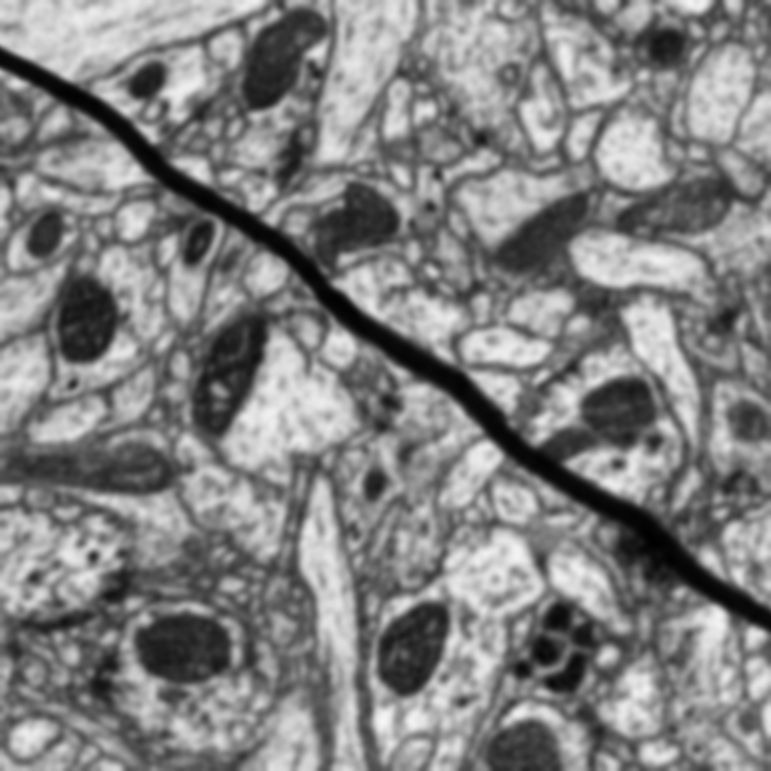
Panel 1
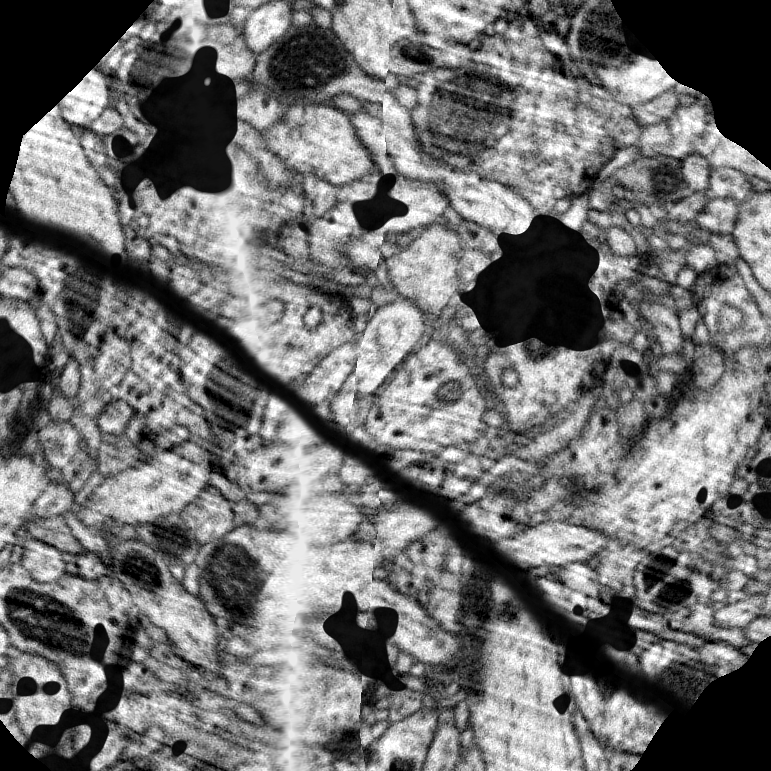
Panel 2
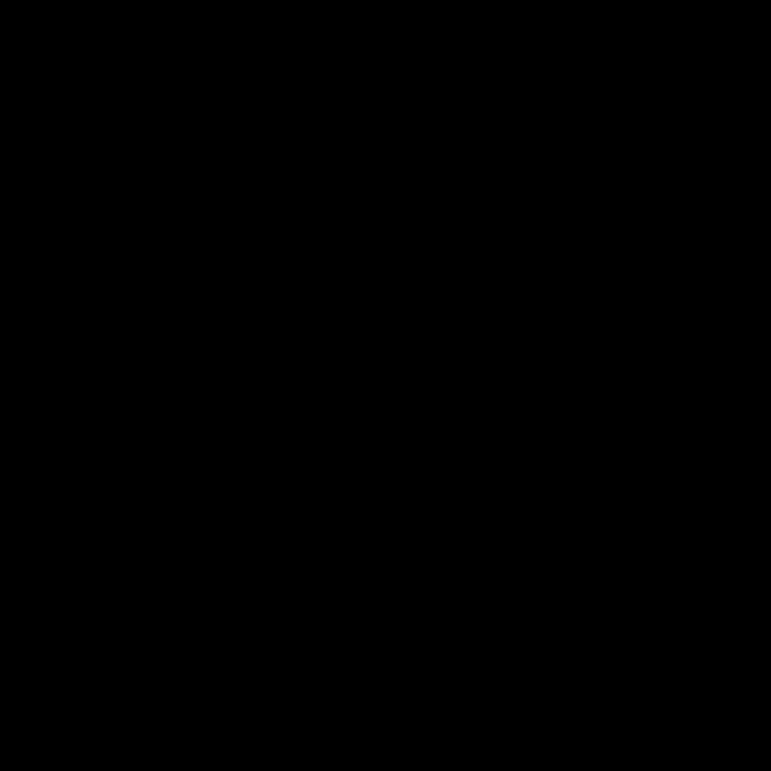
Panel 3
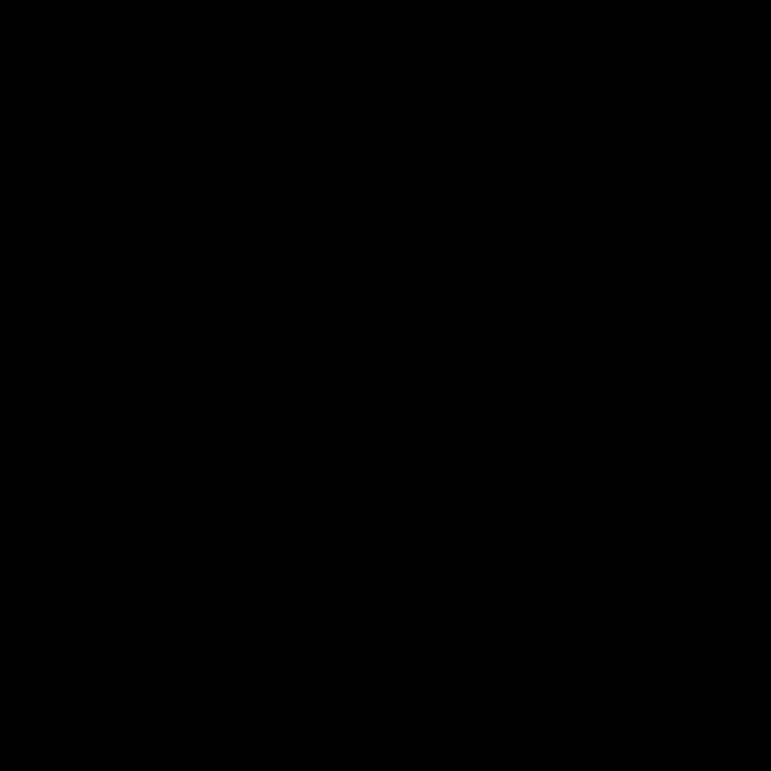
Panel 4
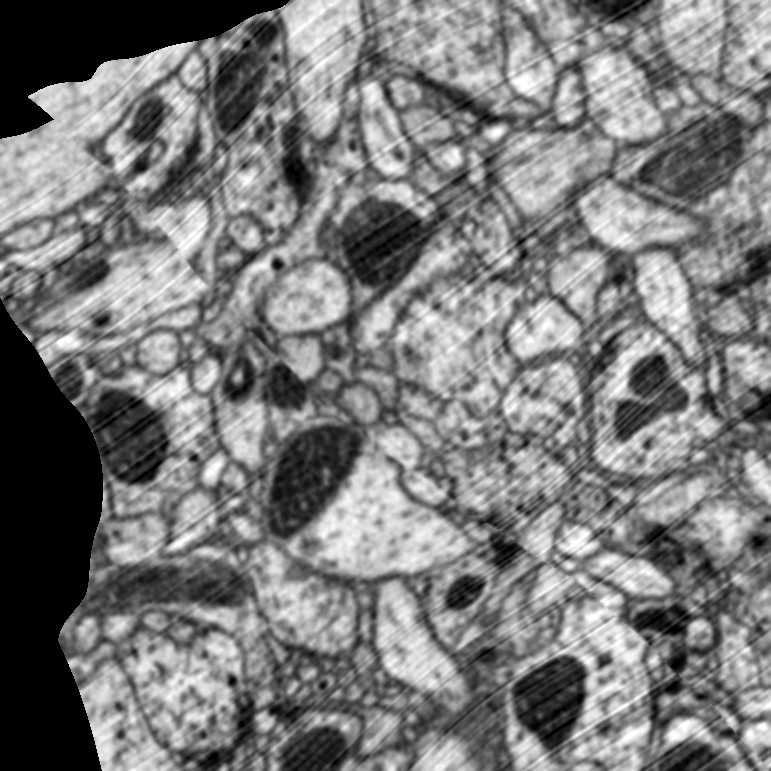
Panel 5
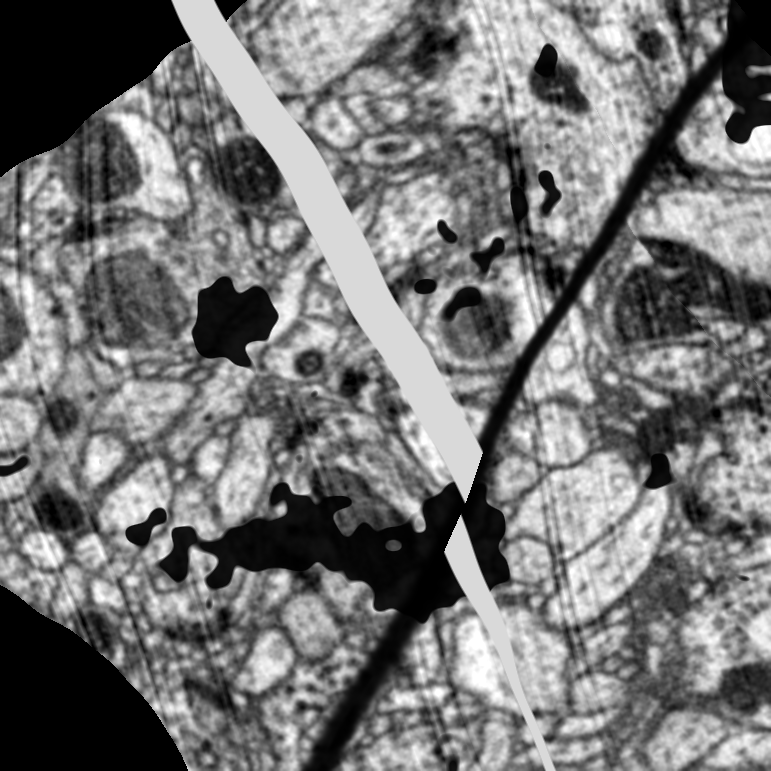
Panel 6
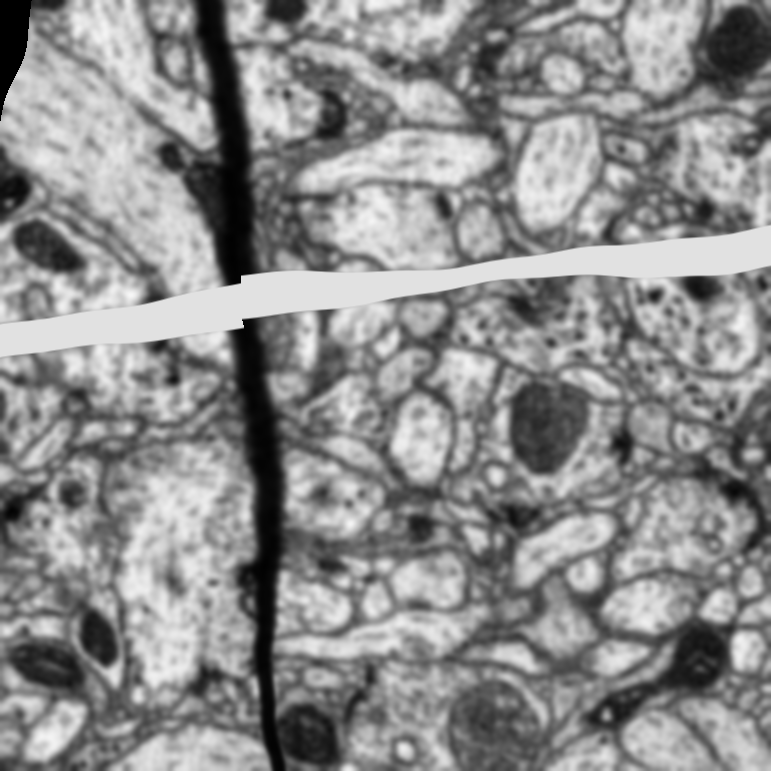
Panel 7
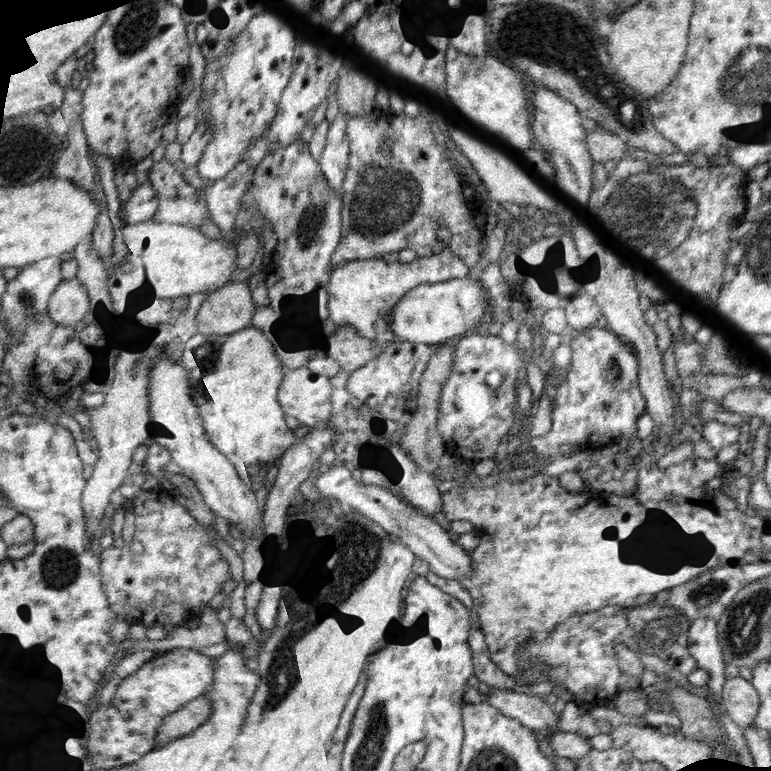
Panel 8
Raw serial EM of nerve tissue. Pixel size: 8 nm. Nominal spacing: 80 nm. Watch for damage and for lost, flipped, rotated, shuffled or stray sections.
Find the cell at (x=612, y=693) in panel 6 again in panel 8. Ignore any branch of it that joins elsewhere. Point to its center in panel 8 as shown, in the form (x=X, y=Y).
(x=70, y=304)

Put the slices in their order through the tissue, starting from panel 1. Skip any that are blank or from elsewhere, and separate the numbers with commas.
1, 5, 2, 8, 7, 6

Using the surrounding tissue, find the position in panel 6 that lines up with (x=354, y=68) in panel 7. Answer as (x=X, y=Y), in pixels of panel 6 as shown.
(x=733, y=557)

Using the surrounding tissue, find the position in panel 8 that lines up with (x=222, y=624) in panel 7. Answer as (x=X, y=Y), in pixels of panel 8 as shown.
(x=656, y=496)

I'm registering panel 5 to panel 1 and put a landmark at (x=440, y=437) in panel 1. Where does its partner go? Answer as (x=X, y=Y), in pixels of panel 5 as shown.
(x=508, y=511)

